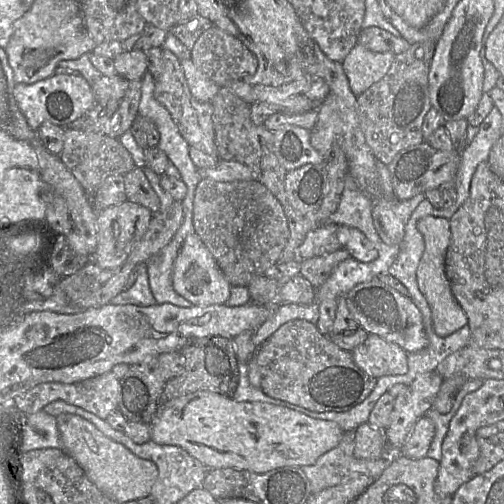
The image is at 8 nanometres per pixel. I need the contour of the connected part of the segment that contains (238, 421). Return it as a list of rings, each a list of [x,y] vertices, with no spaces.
[[[200,390],[165,403],[150,426],[150,440],[187,451],[208,469],[231,468],[263,474],[280,467],[303,467],[335,448],[344,431],[334,421],[311,418],[301,412],[265,402],[236,402],[231,397]]]

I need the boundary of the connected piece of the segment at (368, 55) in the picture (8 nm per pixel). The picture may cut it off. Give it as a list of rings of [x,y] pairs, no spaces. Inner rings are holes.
[[[356,44],[342,61],[351,91],[359,96],[380,81],[388,72],[395,56],[391,52],[373,52]]]

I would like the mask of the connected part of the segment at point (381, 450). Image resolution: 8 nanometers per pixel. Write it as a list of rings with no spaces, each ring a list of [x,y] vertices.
[[[363,423],[355,429],[354,457],[358,459],[379,459],[386,457],[387,440],[384,430]]]

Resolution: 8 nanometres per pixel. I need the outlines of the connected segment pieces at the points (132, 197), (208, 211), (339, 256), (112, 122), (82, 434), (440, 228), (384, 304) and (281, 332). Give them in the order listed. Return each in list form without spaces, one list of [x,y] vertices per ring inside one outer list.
[[[135,166],[123,177],[127,200],[144,206],[152,213],[160,211],[160,200],[148,182],[143,168]]]
[[[202,178],[194,193],[193,226],[231,286],[247,287],[256,277],[267,275],[289,239],[282,205],[255,179],[218,182]]]
[[[341,247],[330,253],[303,259],[300,261],[299,274],[317,289],[328,279],[337,265],[349,257],[349,252]]]
[[[142,80],[129,81],[127,92],[121,99],[117,110],[106,124],[104,134],[119,139],[121,135],[130,130],[136,116],[138,115],[141,82]]]
[[[73,414],[56,417],[63,450],[83,469],[89,480],[107,497],[116,502],[128,502],[150,495],[157,477],[157,466],[149,460],[137,457],[123,445],[111,440],[100,432],[91,422]]]
[[[425,216],[417,222],[417,229],[424,239],[424,251],[416,269],[417,286],[430,307],[434,332],[445,337],[467,325],[466,314],[452,295],[445,274],[445,255],[451,237],[449,220]]]
[[[378,279],[357,284],[345,297],[351,315],[368,334],[393,342],[407,353],[418,352],[428,345],[421,311],[409,297],[399,294]]]
[[[302,319],[280,326],[257,348],[255,359],[261,373],[261,390],[266,395],[314,412],[342,412],[355,407],[371,394],[377,380],[355,364],[351,352],[339,348],[321,334],[314,323]]]

